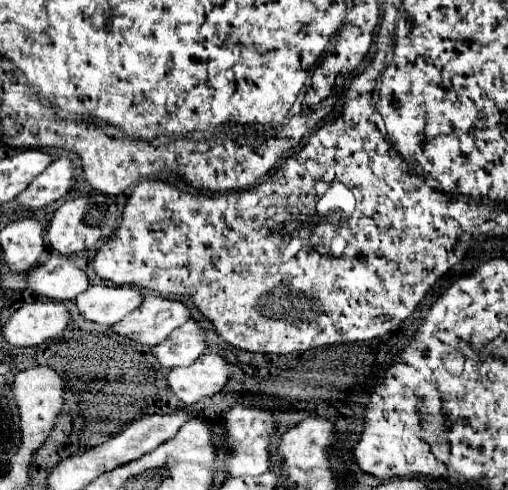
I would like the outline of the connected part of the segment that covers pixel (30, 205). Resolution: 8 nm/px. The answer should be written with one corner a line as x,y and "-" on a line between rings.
59,157
37,177
37,181
29,185
29,189
17,195
19,205
27,209
39,209
53,201
63,199
73,185
73,175
75,175
73,161
69,157

